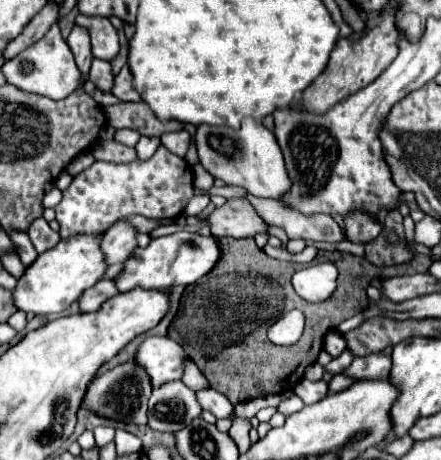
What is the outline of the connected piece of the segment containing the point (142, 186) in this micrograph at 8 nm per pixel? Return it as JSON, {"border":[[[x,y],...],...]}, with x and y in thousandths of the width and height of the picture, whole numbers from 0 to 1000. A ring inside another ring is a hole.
{"border":[[[374,315],[333,350],[297,350],[279,359],[215,350],[202,367],[166,385],[161,402],[143,415],[138,441],[125,450],[138,520],[170,511],[238,507],[279,467],[324,467],[347,480],[401,476],[424,441],[438,433],[438,372],[429,354]]]}

